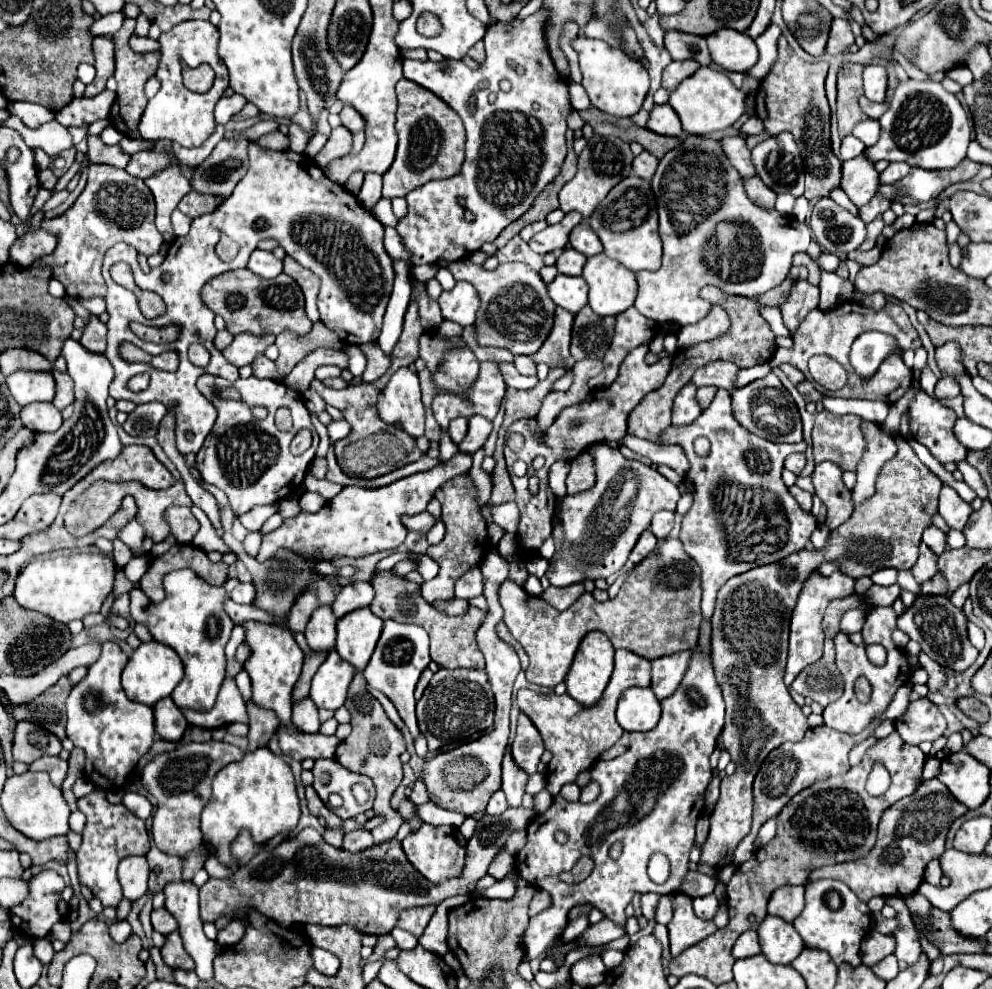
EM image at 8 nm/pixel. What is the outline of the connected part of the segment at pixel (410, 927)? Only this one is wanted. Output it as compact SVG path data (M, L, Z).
M436 906L412 907L406 911L400 911L396 927L412 933L414 937L420 937L428 925L431 917L435 913Z

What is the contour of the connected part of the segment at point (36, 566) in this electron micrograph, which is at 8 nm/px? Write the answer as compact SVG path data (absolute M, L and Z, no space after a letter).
M76 553L76 555L46 559L46 561L36 559L22 567L16 579L14 599L24 609L38 611L60 623L70 623L72 619L82 619L88 613L100 611L104 599L112 591L114 573L116 573L116 565L110 555Z

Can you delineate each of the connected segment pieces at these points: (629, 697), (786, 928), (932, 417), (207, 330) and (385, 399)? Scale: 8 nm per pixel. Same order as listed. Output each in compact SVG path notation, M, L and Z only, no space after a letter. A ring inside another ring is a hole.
M632 687L622 693L616 709L616 721L624 731L650 731L660 719L660 701L650 689Z
M766 917L758 927L760 947L770 963L792 963L804 949L802 937L792 923L778 917Z
M918 391L910 401L910 433L912 437L928 447L928 451L940 463L960 463L966 459L968 451L954 437L956 413L944 407L936 397Z
M250 143L248 153L250 153L248 173L236 185L234 193L218 207L218 211L194 219L190 233L172 243L172 247L168 249L168 257L160 267L144 275L142 269L138 267L134 247L126 243L114 245L112 249L106 251L106 257L104 257L102 275L108 287L106 303L110 313L106 357L110 359L116 371L114 383L110 385L110 397L128 399L136 405L160 401L166 407L170 407L172 403L178 403L178 407L174 407L176 441L178 441L178 451L182 453L200 451L206 435L212 431L212 425L216 423L216 417L218 417L216 407L210 401L206 401L206 397L196 389L196 379L202 373L226 377L228 381L236 381L240 377L238 367L226 363L226 359L222 359L222 353L212 343L216 335L214 313L210 313L210 309L202 307L200 303L200 289L204 287L206 281L230 269L246 267L250 253L256 249L256 243L262 239L274 239L280 243L280 247L286 251L288 257L296 259L302 267L310 269L320 279L320 295L318 295L320 319L346 345L358 345L358 343L368 343L378 339L386 303L390 299L392 285L394 285L392 259L382 245L384 225L368 209L364 209L350 191L346 191L342 185L332 183L320 171L320 167L314 161L310 161L310 157L304 153L294 153L290 149L270 151L254 143ZM298 219L300 219L300 237L298 237ZM222 233L226 233L236 243L240 243L240 253L230 263L220 261L214 251ZM118 261L126 261L132 267L136 285L140 289L154 291L164 299L166 303L164 315L146 319L138 309L136 295L112 281L110 267ZM164 273L170 275L168 281L162 281ZM130 321L138 321L148 327L178 325L180 335L172 343L142 341L140 337L132 333ZM122 343L134 343L136 347L144 349L150 355L176 351L180 355L180 367L176 373L166 373L148 363L128 363L120 355ZM192 343L202 343L210 351L212 359L206 369L196 367L188 361L186 353ZM138 373L148 373L150 385L142 393L132 393L126 389L126 383L130 377ZM186 433L192 433L194 439L186 439Z
M409 367L400 368L378 395L378 415L388 425L400 423L404 433L418 439L424 435L424 405L420 397L416 372Z

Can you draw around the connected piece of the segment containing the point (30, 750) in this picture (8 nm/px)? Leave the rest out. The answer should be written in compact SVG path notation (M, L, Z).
M20 721L16 725L14 739L14 759L22 763L32 763L42 755L58 755L62 751L62 743L52 733L40 731L30 721Z

